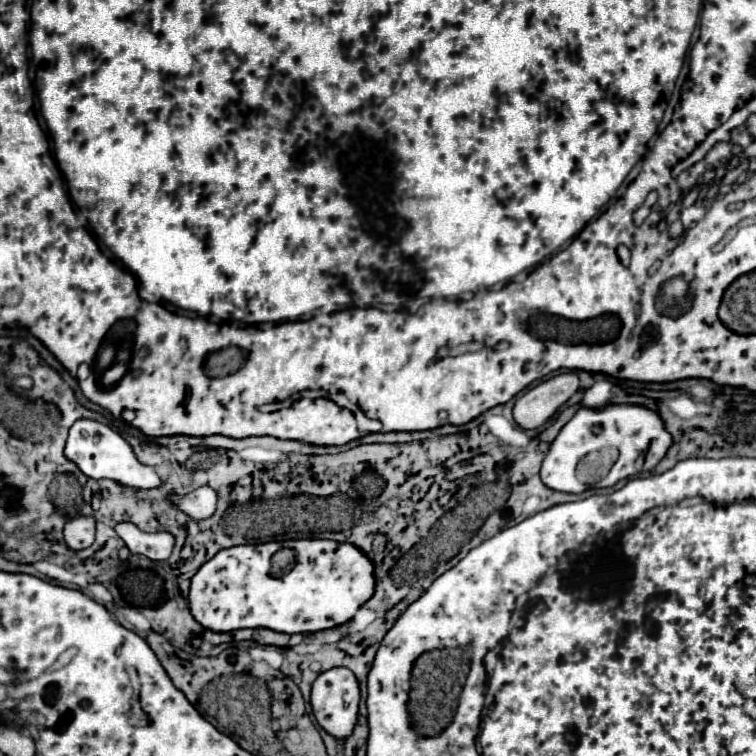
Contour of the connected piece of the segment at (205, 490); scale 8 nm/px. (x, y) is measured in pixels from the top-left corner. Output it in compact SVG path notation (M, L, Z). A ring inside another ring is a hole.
M202 486L182 498L178 498L178 494L174 494L174 498L170 498L170 502L174 502L174 506L178 506L178 510L182 510L186 516L190 516L194 520L204 520L204 518L210 518L216 510L216 492L208 486Z

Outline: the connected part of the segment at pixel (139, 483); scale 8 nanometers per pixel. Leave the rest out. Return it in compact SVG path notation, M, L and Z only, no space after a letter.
M78 420L70 428L70 436L66 442L64 454L78 464L78 468L88 476L96 480L111 479L122 486L136 486L136 488L154 488L160 486L162 480L158 474L136 460L132 446L110 426L96 422L96 420Z

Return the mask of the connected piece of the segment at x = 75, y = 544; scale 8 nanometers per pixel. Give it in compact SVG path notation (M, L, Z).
M76 516L64 526L64 540L72 550L90 548L94 544L94 518Z

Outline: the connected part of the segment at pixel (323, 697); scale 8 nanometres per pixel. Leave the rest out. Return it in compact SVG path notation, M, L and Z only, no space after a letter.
M332 668L328 672L322 672L314 684L312 684L312 712L318 720L318 724L336 738L348 738L352 734L356 716L358 716L358 704L360 704L360 688L356 676L348 668Z

